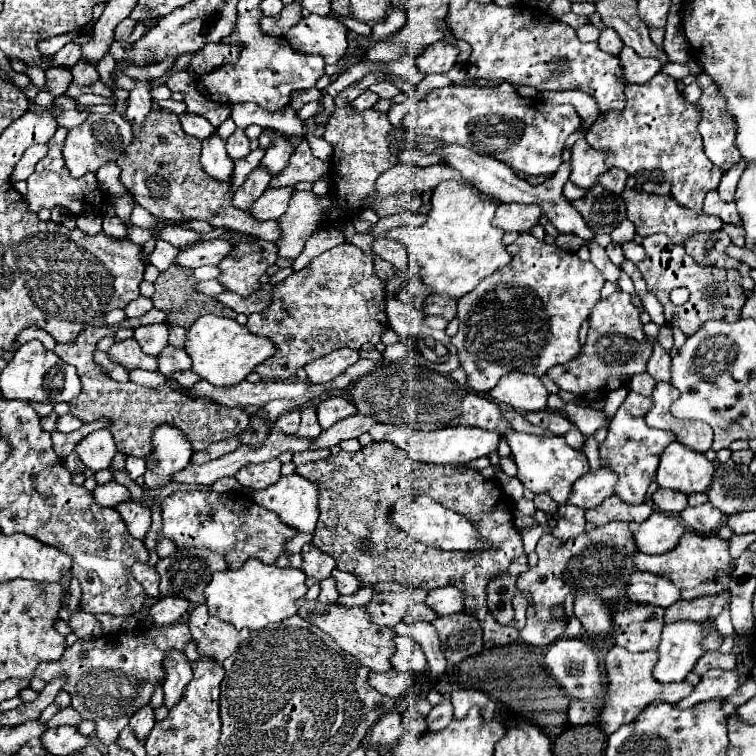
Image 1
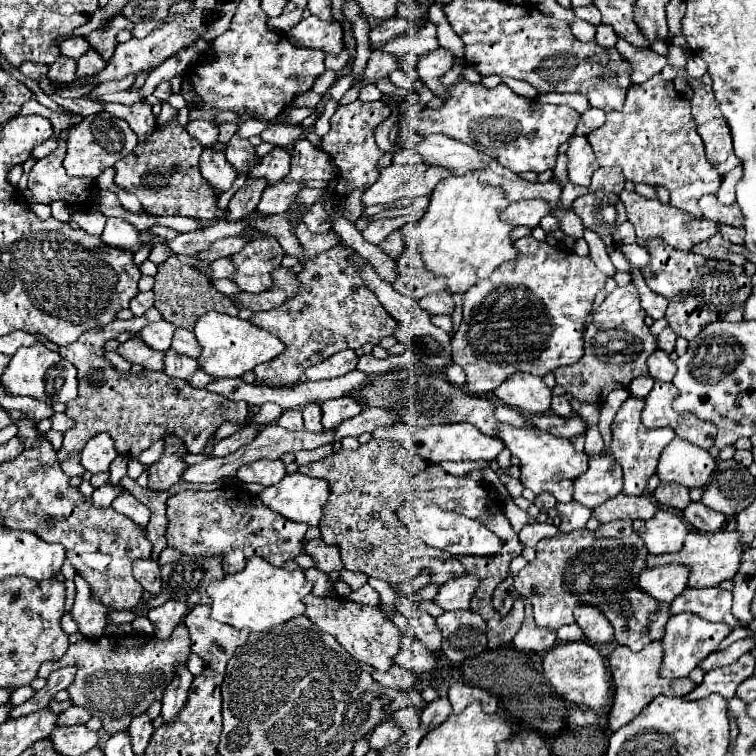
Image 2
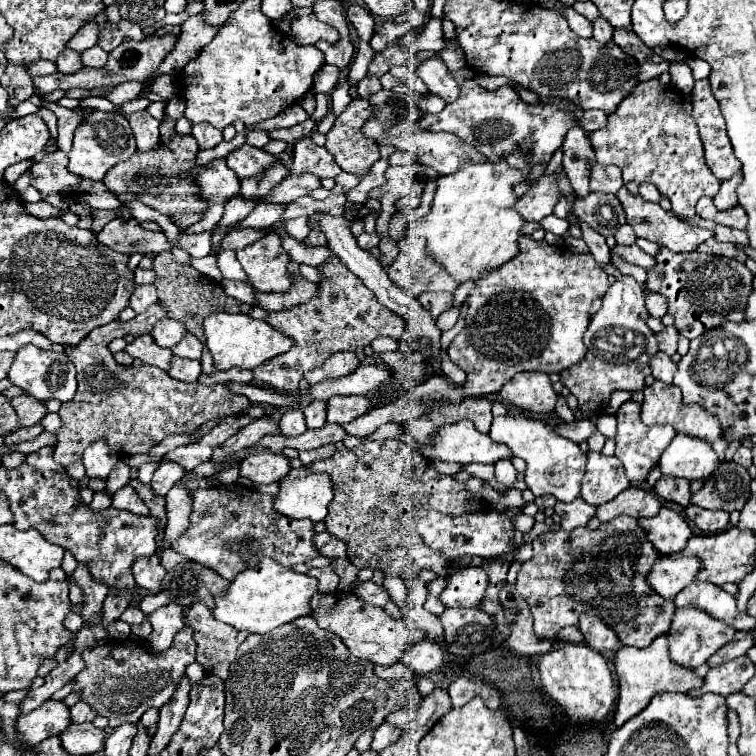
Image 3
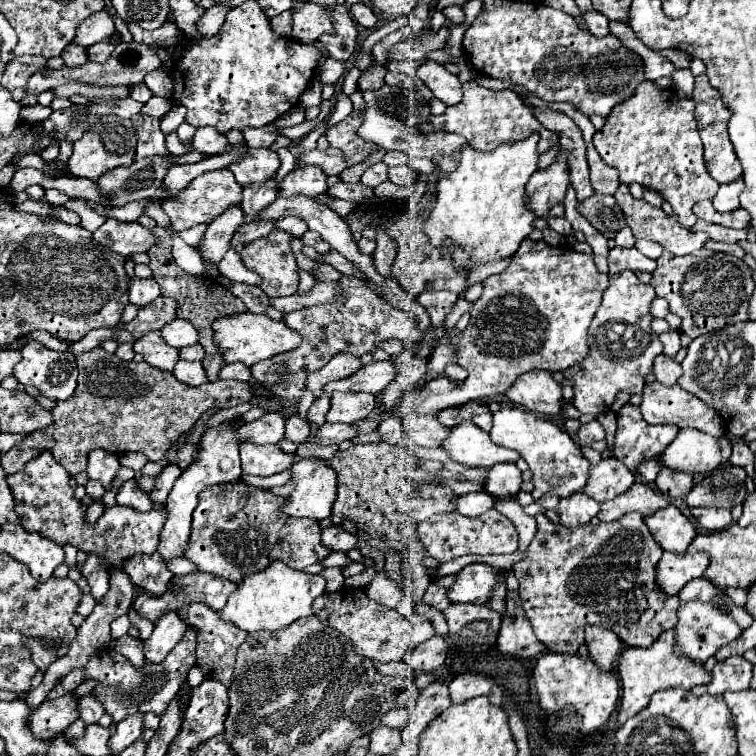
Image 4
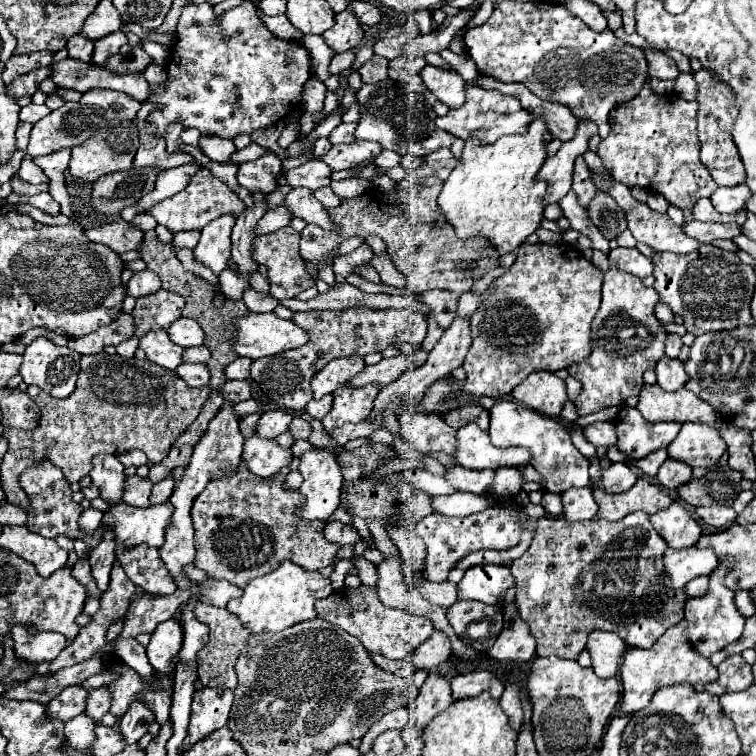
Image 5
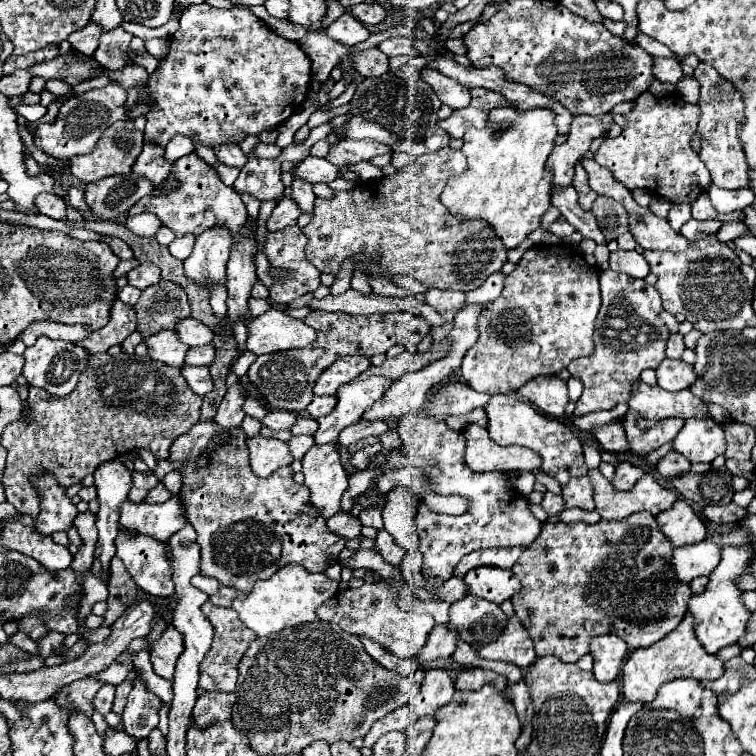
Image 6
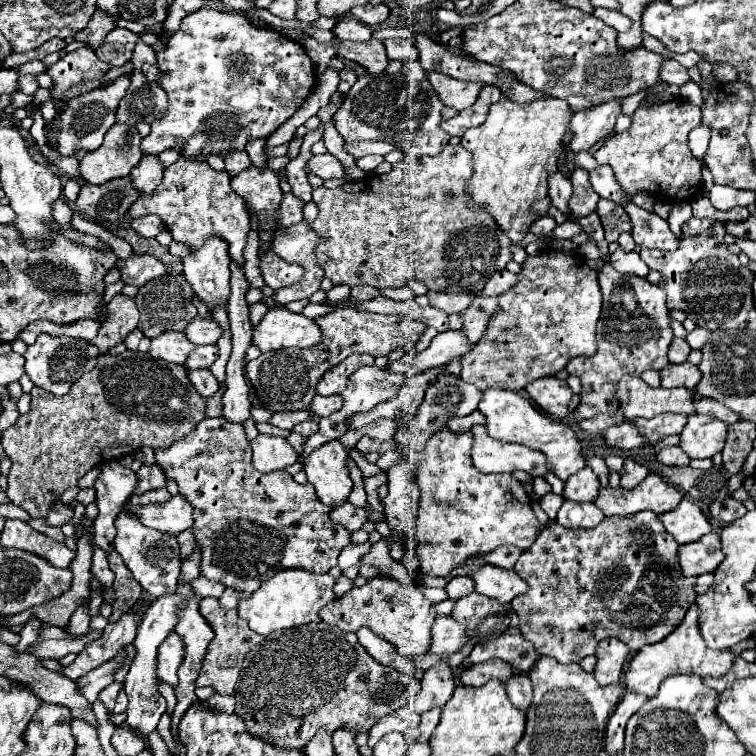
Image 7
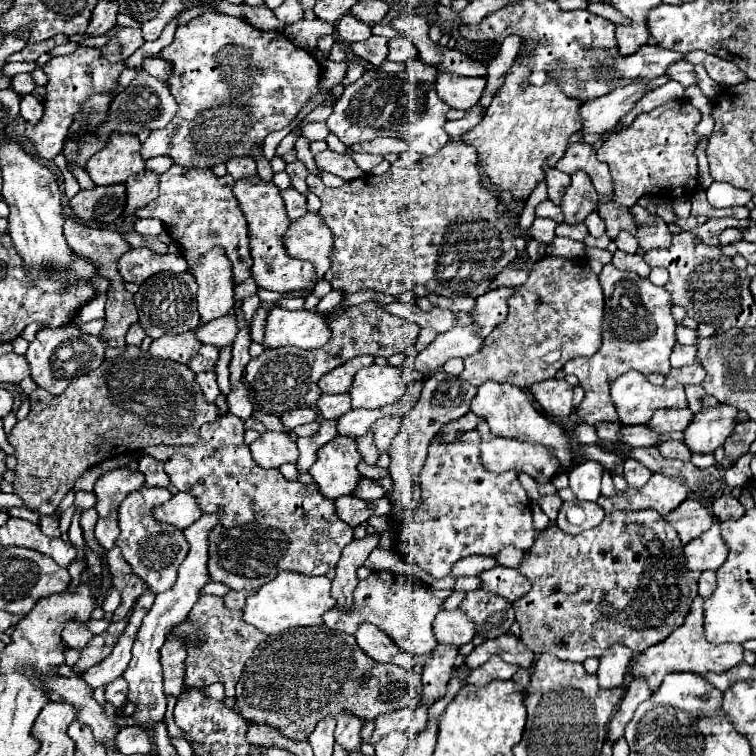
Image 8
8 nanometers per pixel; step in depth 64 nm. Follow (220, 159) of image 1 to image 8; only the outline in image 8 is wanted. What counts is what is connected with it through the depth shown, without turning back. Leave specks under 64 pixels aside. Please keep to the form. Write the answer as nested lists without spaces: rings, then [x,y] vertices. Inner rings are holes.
[[[174,164],[168,172],[160,176],[158,198],[140,212],[136,212],[136,216],[160,218],[164,222],[170,238],[178,244],[182,256],[186,258],[188,270],[192,270],[208,250],[222,248],[232,262],[232,282],[242,284],[250,276],[252,254],[248,224],[232,194],[234,182],[236,180],[230,174],[218,178],[214,176],[214,172],[196,172],[192,168],[180,168],[178,164]]]

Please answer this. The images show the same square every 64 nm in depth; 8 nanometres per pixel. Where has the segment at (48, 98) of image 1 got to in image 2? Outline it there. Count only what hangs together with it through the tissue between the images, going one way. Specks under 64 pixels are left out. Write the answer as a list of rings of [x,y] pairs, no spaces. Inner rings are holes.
[[[58,56],[58,60],[50,66],[50,72],[48,72],[48,78],[50,80],[58,80],[62,84],[66,82],[72,82],[76,78],[76,60],[74,58],[68,58],[68,56]]]

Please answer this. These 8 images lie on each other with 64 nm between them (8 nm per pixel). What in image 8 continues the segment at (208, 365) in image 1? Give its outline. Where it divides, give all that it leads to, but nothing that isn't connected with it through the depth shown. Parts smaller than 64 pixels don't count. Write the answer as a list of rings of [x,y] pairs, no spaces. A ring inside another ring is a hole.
[[[274,306],[266,320],[266,348],[298,346],[304,350],[322,348],[332,338],[332,330],[322,314],[312,310],[282,310]]]

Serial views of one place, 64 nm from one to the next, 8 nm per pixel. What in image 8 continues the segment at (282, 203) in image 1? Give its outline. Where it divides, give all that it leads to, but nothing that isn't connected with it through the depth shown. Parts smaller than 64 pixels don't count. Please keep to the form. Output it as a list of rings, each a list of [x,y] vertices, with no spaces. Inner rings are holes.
[[[348,148],[344,154],[338,154],[334,150],[324,150],[320,154],[316,154],[316,166],[320,170],[326,170],[330,174],[342,176],[344,180],[352,180],[352,178],[360,178],[362,170],[358,168],[358,164],[354,162],[354,152]]]

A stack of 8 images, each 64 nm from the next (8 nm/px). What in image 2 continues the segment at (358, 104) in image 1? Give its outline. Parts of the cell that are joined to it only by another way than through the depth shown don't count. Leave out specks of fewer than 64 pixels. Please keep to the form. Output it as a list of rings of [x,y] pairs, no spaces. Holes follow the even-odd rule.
[[[366,84],[360,88],[360,100],[362,102],[372,102],[372,100],[380,100],[382,92],[376,88],[376,84]]]

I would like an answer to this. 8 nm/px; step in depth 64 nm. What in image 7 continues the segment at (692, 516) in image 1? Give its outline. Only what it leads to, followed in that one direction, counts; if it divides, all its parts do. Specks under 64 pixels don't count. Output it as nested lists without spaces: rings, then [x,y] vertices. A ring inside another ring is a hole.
[[[726,496],[724,500],[716,500],[710,506],[710,518],[714,518],[716,522],[722,522],[722,524],[730,524],[730,522],[742,518],[744,514],[746,514],[744,504],[734,500],[732,496]]]

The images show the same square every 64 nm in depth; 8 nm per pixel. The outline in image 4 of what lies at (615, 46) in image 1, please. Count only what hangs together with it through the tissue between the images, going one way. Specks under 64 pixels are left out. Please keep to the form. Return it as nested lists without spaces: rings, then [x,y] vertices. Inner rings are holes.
[[[588,10],[588,12],[582,12],[582,18],[586,22],[586,28],[594,34],[594,36],[604,36],[608,34],[608,18],[598,12],[598,10]]]

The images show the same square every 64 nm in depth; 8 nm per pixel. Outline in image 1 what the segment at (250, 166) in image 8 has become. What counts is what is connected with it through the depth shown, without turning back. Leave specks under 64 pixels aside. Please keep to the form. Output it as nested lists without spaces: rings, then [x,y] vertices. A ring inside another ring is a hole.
[[[184,114],[180,116],[180,122],[182,122],[184,132],[198,140],[206,140],[216,132],[216,128],[204,116],[198,116],[198,114]]]

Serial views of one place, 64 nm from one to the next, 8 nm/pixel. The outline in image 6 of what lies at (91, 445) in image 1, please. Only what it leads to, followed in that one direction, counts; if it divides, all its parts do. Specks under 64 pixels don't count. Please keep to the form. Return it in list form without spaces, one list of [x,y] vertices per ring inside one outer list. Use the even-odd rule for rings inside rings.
[[[108,460],[96,468],[94,478],[100,502],[100,510],[96,514],[96,556],[102,560],[102,568],[106,574],[108,564],[116,554],[114,540],[118,534],[120,504],[128,498],[128,490],[132,488],[132,472],[120,460]]]

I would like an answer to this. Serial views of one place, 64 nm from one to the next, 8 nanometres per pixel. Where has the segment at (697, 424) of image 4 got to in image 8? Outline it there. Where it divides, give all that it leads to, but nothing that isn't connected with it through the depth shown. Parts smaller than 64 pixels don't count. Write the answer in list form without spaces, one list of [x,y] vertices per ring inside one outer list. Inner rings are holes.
[[[628,370],[610,384],[612,402],[622,424],[646,424],[658,408],[684,408],[684,386],[654,386],[638,370]]]

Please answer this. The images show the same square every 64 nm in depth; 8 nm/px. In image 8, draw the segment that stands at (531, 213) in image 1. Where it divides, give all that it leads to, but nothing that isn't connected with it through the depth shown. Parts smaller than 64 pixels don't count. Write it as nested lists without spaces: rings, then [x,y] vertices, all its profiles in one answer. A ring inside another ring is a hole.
[[[638,78],[628,86],[612,90],[606,96],[584,102],[584,110],[580,110],[580,114],[584,114],[582,140],[594,144],[598,140],[598,134],[614,128],[646,92],[650,92],[650,82]]]

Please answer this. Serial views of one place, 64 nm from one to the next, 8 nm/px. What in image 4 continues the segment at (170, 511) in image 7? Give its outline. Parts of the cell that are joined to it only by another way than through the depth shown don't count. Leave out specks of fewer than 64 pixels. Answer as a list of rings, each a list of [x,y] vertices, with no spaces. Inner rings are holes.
[[[42,452],[36,460],[30,460],[24,470],[8,476],[6,480],[14,494],[16,512],[28,532],[38,532],[56,544],[74,544],[86,552],[98,552],[108,562],[108,568],[122,568],[122,562],[128,556],[134,556],[136,552],[152,554],[158,548],[160,530],[168,516],[166,508],[136,512],[128,506],[112,506],[104,510],[96,526],[88,526],[84,522],[86,506],[74,498],[68,472],[56,464],[50,452]]]

